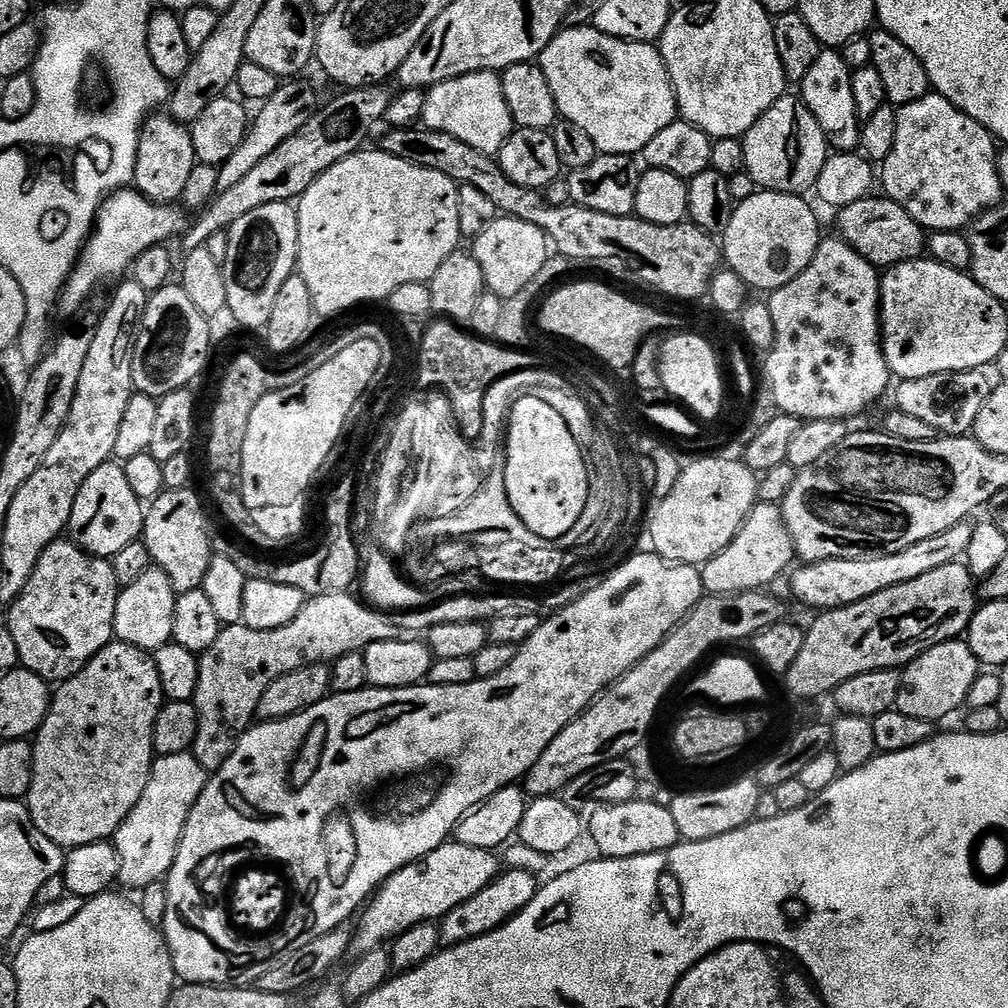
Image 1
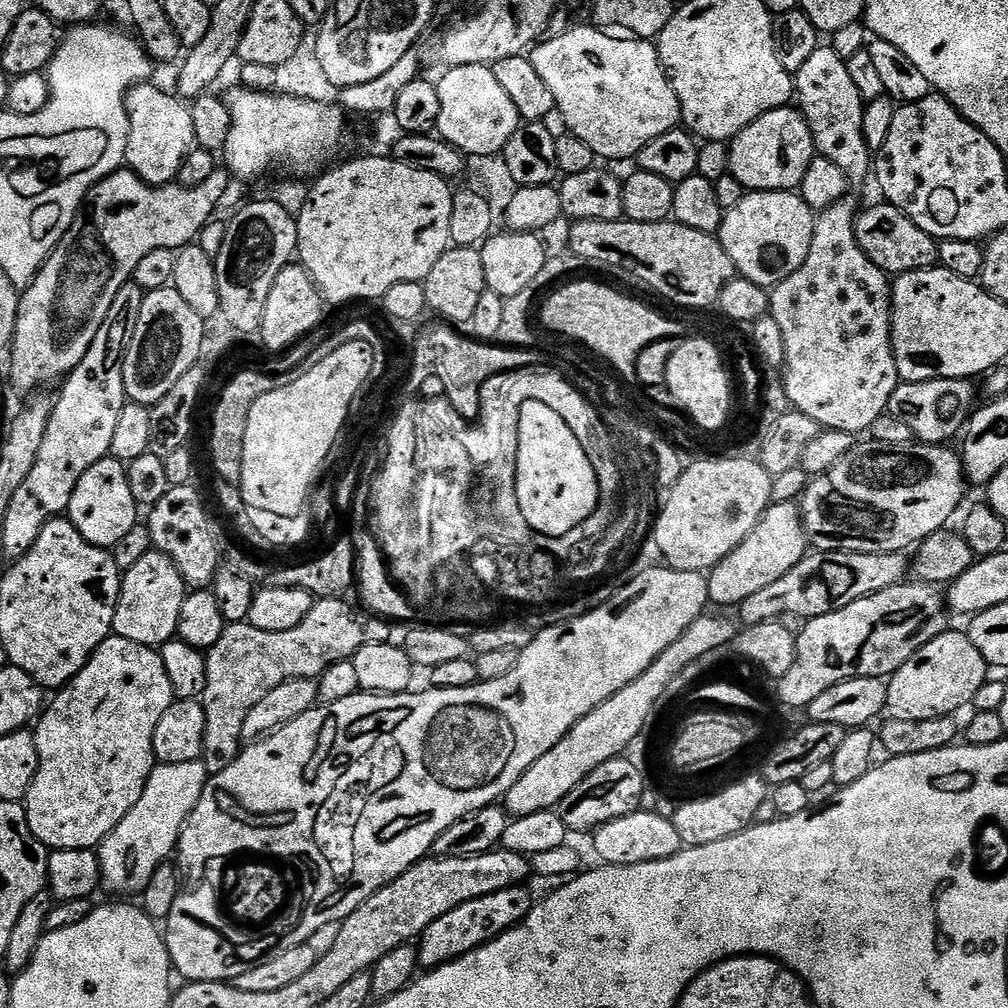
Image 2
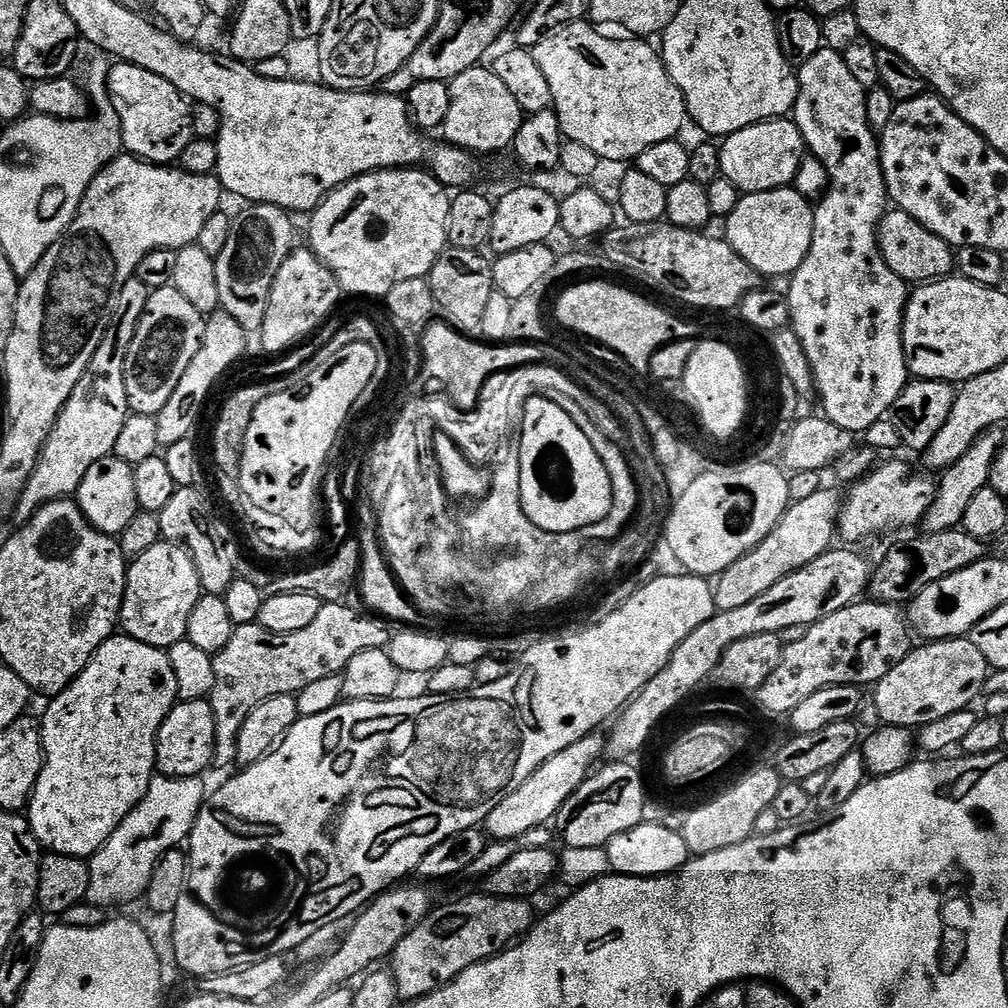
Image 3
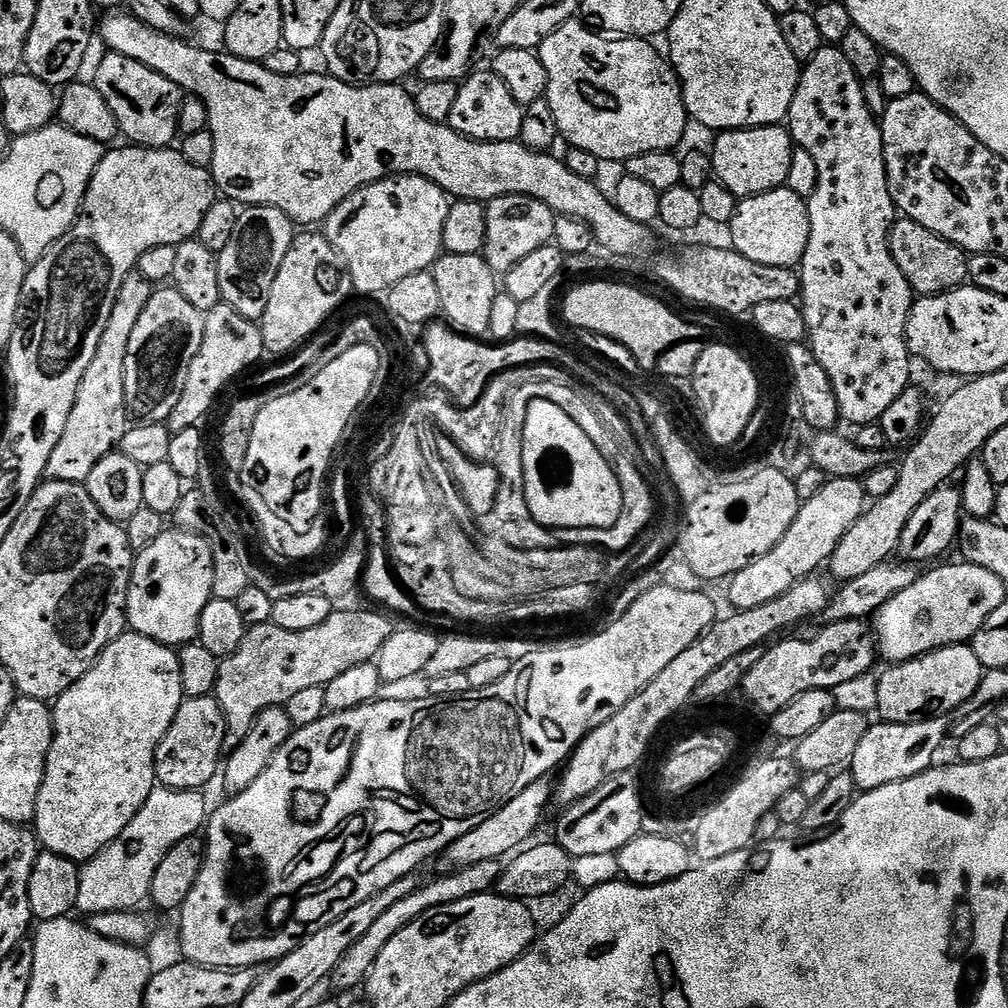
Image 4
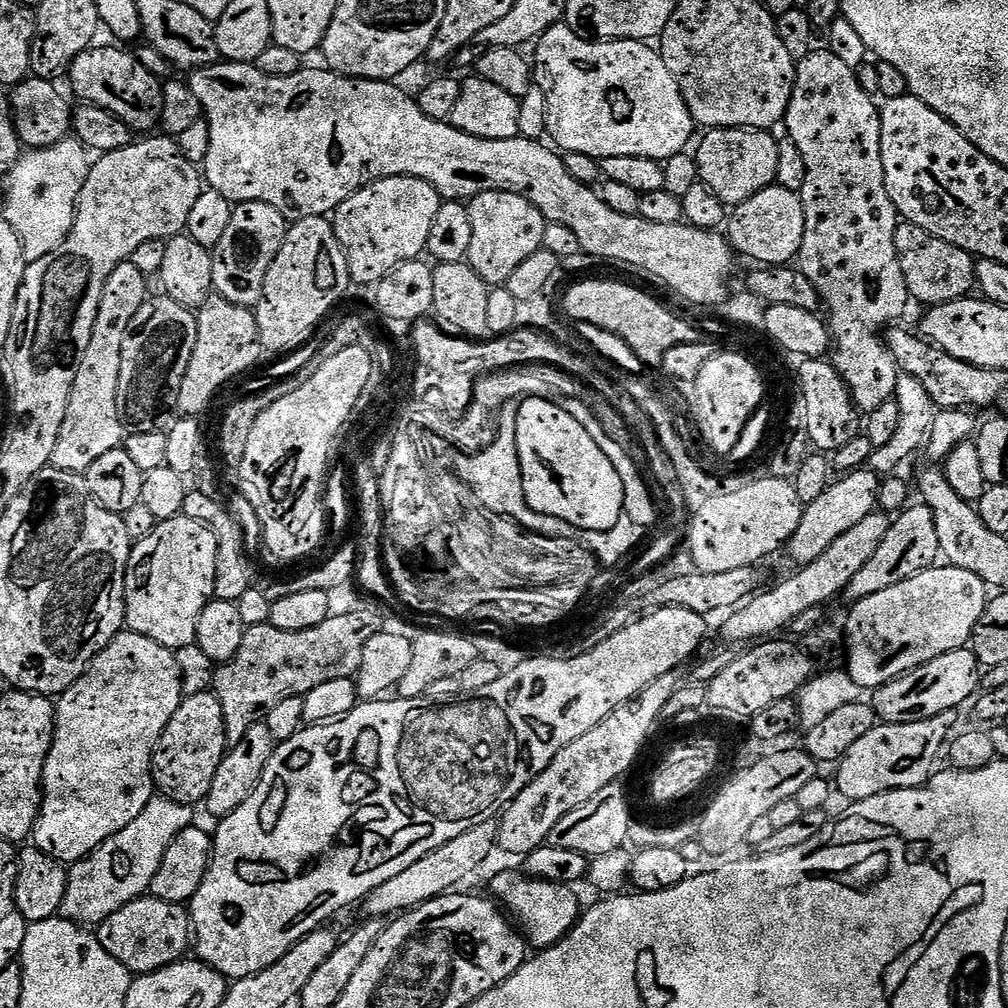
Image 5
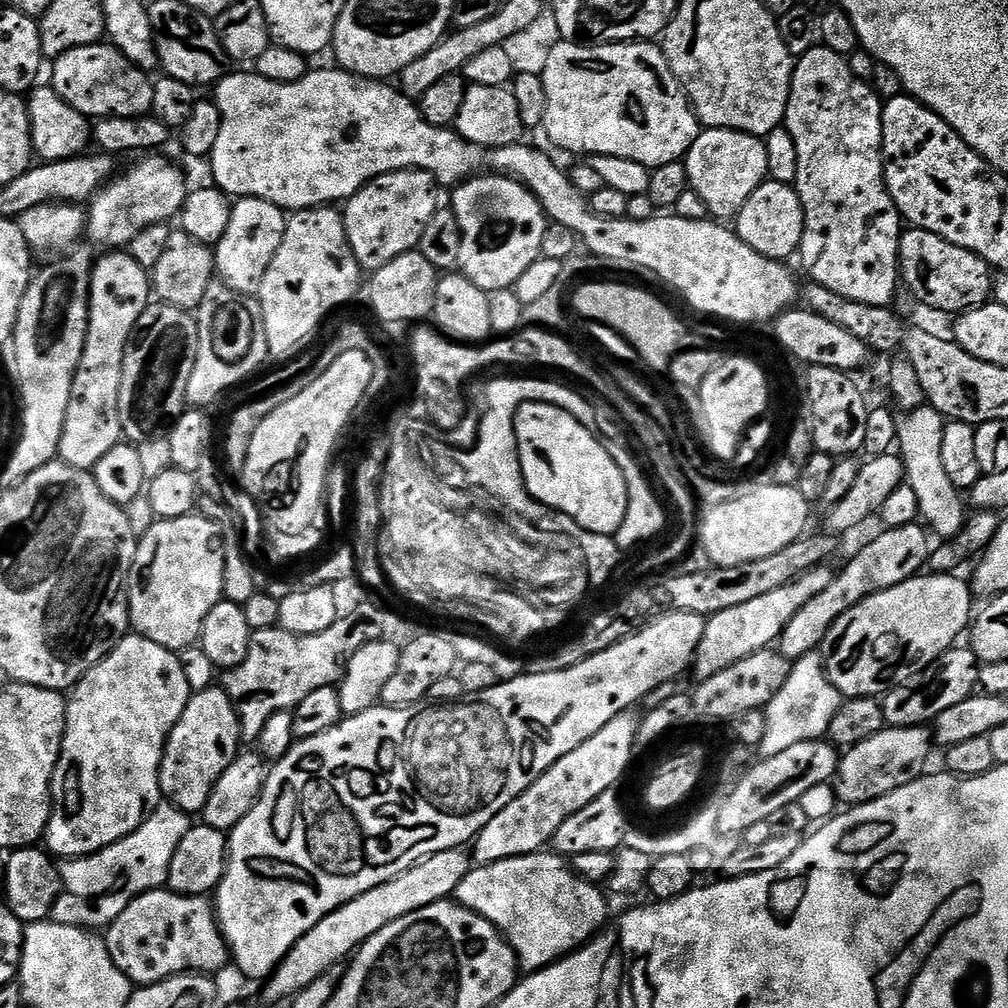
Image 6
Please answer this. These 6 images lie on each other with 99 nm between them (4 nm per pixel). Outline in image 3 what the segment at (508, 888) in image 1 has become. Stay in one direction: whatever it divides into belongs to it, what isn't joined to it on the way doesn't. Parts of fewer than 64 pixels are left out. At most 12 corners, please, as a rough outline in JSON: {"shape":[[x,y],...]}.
{"shape":[[527,899],[433,907],[390,957],[420,1000],[532,927]]}

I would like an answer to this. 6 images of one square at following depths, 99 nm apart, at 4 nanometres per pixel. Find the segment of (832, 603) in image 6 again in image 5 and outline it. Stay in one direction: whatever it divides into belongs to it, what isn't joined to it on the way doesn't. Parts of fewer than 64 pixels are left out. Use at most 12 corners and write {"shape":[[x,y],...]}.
{"shape":[[927,504],[889,523],[874,558],[850,578],[849,601],[890,590],[941,559]]}

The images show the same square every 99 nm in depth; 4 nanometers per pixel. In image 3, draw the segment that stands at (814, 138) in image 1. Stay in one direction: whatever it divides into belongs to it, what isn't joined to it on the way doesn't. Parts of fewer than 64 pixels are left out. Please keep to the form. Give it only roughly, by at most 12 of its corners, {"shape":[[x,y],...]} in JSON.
{"shape":[[788,118],[723,137],[740,194],[789,187],[806,155]]}

